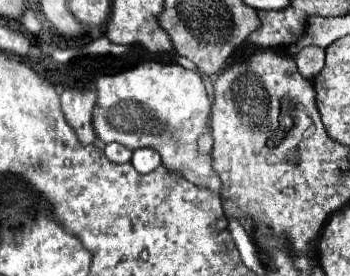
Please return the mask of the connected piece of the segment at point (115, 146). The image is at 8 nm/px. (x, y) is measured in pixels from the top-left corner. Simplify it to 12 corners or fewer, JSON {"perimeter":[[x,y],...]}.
{"perimeter":[[109,143],[105,155],[113,163],[127,163],[131,149]]}

